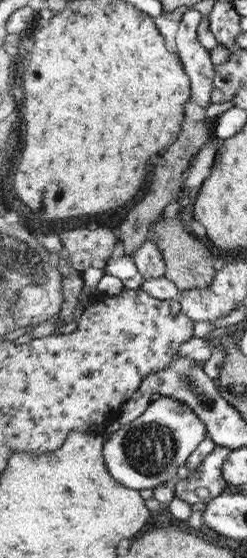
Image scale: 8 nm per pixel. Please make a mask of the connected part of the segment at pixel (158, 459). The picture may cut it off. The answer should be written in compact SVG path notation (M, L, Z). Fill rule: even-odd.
M161 398L150 401L146 411L128 425L112 433L105 445L105 463L108 472L120 484L130 489L154 489L169 481L180 465L197 451L198 444L206 439L206 424L182 400Z

